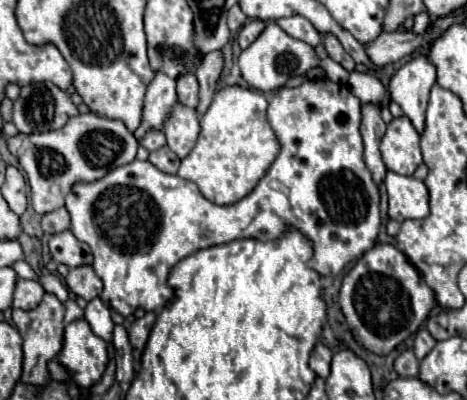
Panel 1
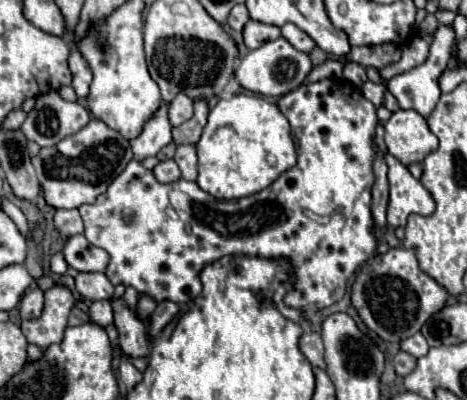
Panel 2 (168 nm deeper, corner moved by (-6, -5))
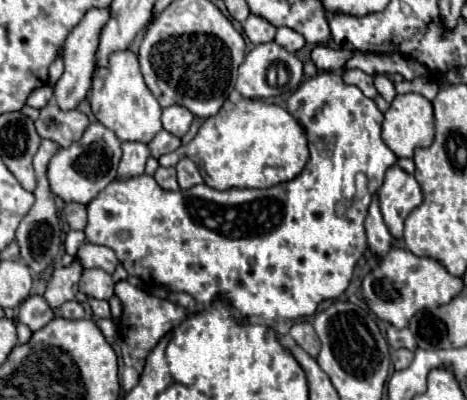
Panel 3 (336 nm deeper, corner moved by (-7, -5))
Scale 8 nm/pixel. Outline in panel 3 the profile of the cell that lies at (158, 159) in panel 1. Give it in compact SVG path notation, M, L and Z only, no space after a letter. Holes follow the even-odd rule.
M157 168L157 172L155 172L155 176L153 176L155 180L157 180L157 184L163 188L163 190L179 190L179 186L177 186L177 176L175 176L175 168Z

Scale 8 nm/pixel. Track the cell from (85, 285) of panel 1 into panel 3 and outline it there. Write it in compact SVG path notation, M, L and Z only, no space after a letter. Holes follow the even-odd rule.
M93 268L93 270L85 270L83 276L81 276L81 282L79 282L79 290L87 296L87 298L101 298L101 300L109 300L113 296L113 278L99 270L99 268Z

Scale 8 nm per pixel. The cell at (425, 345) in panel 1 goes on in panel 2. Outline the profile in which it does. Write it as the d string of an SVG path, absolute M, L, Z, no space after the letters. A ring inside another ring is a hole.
M418 332L418 334L414 334L414 336L410 336L410 340L400 342L400 348L402 348L404 352L410 352L410 354L412 354L412 356L416 356L416 358L426 356L426 352L430 350L430 346L428 346L426 338L424 338L420 332Z

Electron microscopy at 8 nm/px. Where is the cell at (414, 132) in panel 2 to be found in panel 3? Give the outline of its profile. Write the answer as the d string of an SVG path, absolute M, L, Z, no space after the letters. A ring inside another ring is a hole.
M409 92L409 94L397 94L395 100L391 102L389 110L385 112L383 120L383 132L381 138L383 142L395 152L399 158L411 158L415 148L429 146L435 136L435 124L433 124L433 106L427 98L421 94Z

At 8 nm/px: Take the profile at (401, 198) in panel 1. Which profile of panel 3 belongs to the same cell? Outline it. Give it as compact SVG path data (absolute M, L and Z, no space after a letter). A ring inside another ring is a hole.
M395 164L387 170L385 182L377 190L377 196L389 232L395 238L401 238L405 218L423 202L423 194L417 180Z

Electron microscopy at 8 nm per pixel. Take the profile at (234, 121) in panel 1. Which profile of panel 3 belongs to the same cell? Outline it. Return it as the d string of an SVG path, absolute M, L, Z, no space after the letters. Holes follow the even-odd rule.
M241 100L237 104L225 104L217 116L211 116L203 122L197 136L187 145L183 145L185 157L197 164L199 172L207 186L215 190L227 188L271 188L281 182L293 180L309 160L307 134L299 120L295 120L285 108L277 104L265 104L261 100Z

